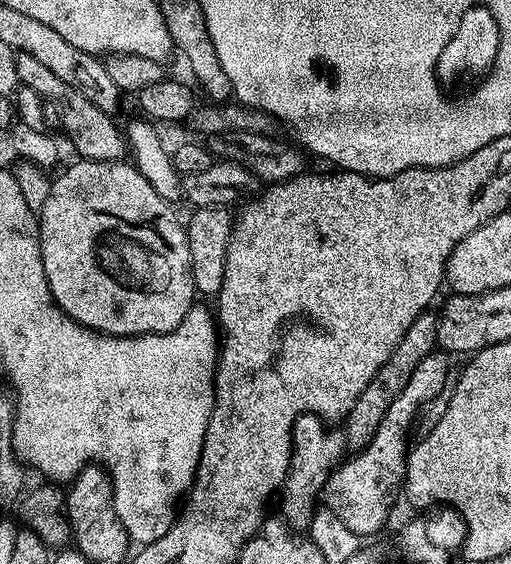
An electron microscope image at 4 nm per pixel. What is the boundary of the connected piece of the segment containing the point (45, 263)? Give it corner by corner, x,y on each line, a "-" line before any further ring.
83,158
75,161
60,177
51,181
49,197
38,211
38,235
40,238
40,249
42,250
42,266
46,270
46,282
54,302
67,316
74,318
82,326
86,326
95,332
101,332
107,336
149,336
150,334
162,334
173,332
186,318
186,314
194,307
194,301
198,293
194,286
194,274
190,266
190,246
188,245
188,234
182,220
176,217
176,212
171,203
163,200
142,178
142,174
131,163
120,160
86,160

